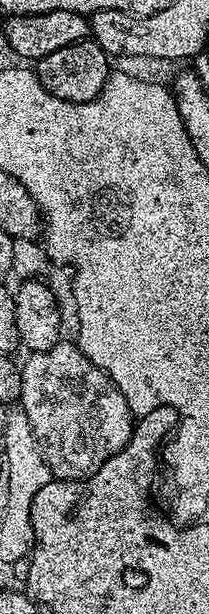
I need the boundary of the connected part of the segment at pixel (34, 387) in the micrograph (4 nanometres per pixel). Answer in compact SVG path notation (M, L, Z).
M60 340L49 351L30 353L29 359L20 367L22 392L19 405L27 412L31 432L41 450L43 460L49 465L50 475L57 480L86 478L95 473L99 467L115 452L119 452L131 440L135 415L124 396L116 386L72 341Z

